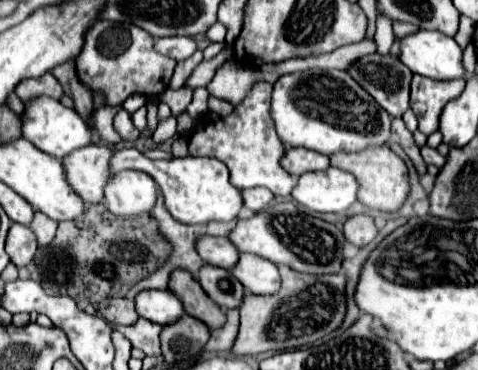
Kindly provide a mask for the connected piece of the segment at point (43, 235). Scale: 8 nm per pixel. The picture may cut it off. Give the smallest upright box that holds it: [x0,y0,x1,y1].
[32,213,58,247]

